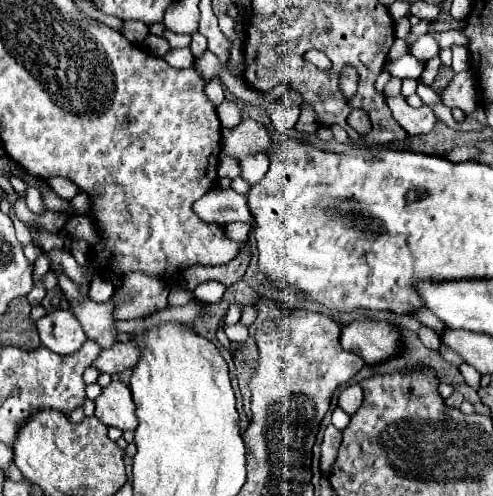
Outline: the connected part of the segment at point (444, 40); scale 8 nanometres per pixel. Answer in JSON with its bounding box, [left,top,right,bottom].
[432,32,468,50]

